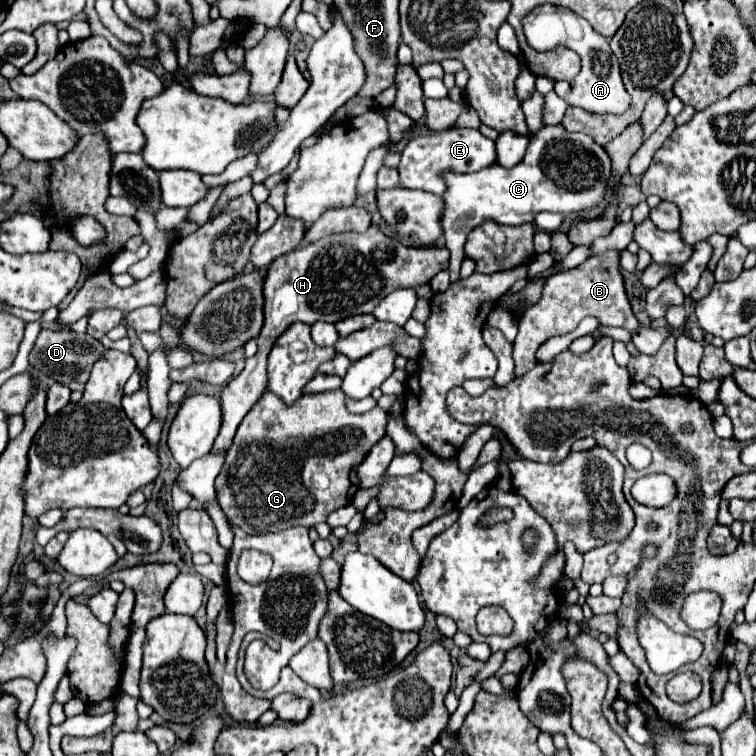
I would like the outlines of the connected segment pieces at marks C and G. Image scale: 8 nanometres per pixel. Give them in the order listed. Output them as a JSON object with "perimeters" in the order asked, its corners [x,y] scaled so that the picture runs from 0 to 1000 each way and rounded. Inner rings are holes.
{"perimeters":[[[[725,165],[706,176],[693,210],[677,224],[651,216],[622,231],[587,226],[585,237],[590,253],[585,258],[587,279],[582,298],[595,332],[595,369],[606,372],[616,311],[640,290],[667,298],[690,298],[704,295],[712,279],[770,282],[796,266],[804,229],[807,213],[804,205],[799,205],[799,197],[778,179],[751,176],[743,165]]],[[[450,515],[442,520],[399,522],[389,536],[376,536],[368,525],[360,525],[360,520],[349,520],[317,560],[294,623],[286,631],[288,665],[304,694],[331,708],[347,708],[352,702],[373,702],[394,692],[410,692],[402,697],[429,692],[439,676],[466,665],[466,657],[476,644],[471,628],[474,615],[487,602],[487,594],[511,575],[511,557],[513,549],[503,538],[495,538],[481,549],[466,549],[455,536],[455,520],[450,520]],[[418,628],[431,628],[431,639],[413,636]]]]}

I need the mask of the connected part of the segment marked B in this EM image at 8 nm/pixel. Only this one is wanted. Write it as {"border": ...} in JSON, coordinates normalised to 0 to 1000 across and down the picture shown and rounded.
{"border":[[[807,329],[807,332],[783,335],[765,353],[722,369],[717,393],[698,409],[698,414],[693,414],[685,430],[685,443],[679,452],[683,499],[693,499],[698,491],[709,485],[706,470],[722,448],[759,438],[772,419],[788,419],[796,430],[804,430],[804,433],[825,433],[836,443],[844,440],[847,427],[836,414],[836,406],[825,382],[823,358],[820,358],[820,332]]]}

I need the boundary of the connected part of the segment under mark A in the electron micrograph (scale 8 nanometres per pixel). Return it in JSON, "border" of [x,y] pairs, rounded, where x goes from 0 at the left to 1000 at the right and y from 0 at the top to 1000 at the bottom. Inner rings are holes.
{"border":[[[714,7],[714,9],[704,12],[693,22],[690,30],[693,30],[696,52],[709,67],[726,67],[743,57],[767,73],[767,81],[770,81],[767,97],[754,107],[735,107],[735,115],[733,115],[733,120],[751,139],[762,139],[762,142],[770,142],[783,149],[823,149],[825,144],[831,144],[833,128],[823,112],[817,78],[812,75],[804,52],[796,49],[794,44],[783,41],[783,36],[775,25],[770,25],[743,9],[735,9],[735,7]]]}

